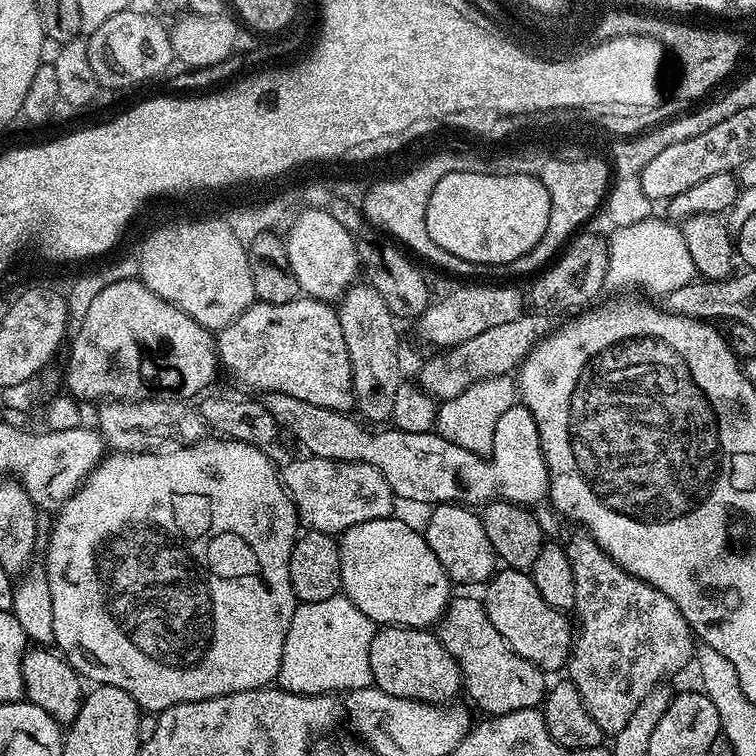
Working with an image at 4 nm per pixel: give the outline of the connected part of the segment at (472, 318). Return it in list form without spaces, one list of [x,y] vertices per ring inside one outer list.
[[[468,282],[461,288],[445,294],[441,300],[429,303],[428,308],[418,317],[420,336],[430,344],[447,350],[457,344],[475,338],[485,330],[494,326],[503,326],[506,322],[514,322],[514,318],[525,315],[526,296],[523,291],[511,288],[502,282]]]

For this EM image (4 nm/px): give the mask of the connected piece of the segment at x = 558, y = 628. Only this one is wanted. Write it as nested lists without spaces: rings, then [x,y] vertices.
[[[505,567],[483,585],[482,591],[484,609],[490,622],[494,622],[494,630],[498,630],[502,638],[506,638],[508,645],[519,656],[548,674],[555,668],[563,669],[567,665],[568,658],[572,655],[573,621],[544,601],[528,572]]]

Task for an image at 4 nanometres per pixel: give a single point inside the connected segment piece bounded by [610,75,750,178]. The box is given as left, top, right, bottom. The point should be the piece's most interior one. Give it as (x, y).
(633, 154)

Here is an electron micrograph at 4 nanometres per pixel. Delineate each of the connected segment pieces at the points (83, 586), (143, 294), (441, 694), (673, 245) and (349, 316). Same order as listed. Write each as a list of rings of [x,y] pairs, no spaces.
[[[210,438],[197,444],[188,445],[185,448],[175,447],[171,450],[158,452],[118,452],[113,451],[105,455],[100,465],[84,479],[84,485],[76,491],[61,508],[55,517],[56,525],[52,528],[52,537],[48,540],[48,561],[45,562],[43,571],[46,573],[50,595],[54,610],[54,644],[61,656],[67,660],[72,669],[85,681],[92,680],[93,685],[105,684],[106,686],[118,686],[134,698],[134,702],[148,714],[165,712],[170,706],[178,706],[182,702],[202,702],[219,696],[229,696],[235,692],[245,692],[255,688],[269,687],[275,681],[278,668],[282,666],[282,646],[286,646],[286,630],[290,630],[290,618],[294,618],[294,610],[298,603],[294,590],[290,586],[290,554],[296,545],[298,531],[301,527],[300,517],[296,515],[296,507],[292,505],[292,499],[288,496],[283,484],[280,482],[280,472],[272,465],[269,453],[262,448],[255,448],[246,442],[238,442],[227,438]]]
[[[139,278],[114,282],[102,290],[71,340],[68,388],[80,402],[153,398],[188,402],[211,389],[216,368],[221,367],[216,336],[190,314],[158,298]]]
[[[377,627],[370,642],[372,683],[394,698],[421,700],[423,704],[447,705],[462,692],[460,667],[442,646],[435,631],[422,628]]]
[[[651,218],[635,222],[634,225],[617,227],[612,233],[613,236],[607,237],[608,269],[605,289],[645,288],[648,292],[663,294],[670,290],[679,290],[697,279],[694,258],[690,258],[684,235],[675,223],[664,218]]]
[[[367,282],[353,284],[340,297],[338,315],[342,338],[346,338],[346,350],[350,354],[355,411],[359,419],[369,425],[387,425],[394,410],[394,394],[398,394],[398,386],[402,383],[400,336],[396,333],[398,321],[392,315],[390,306],[382,302],[382,294],[378,294],[378,290],[374,290]]]

